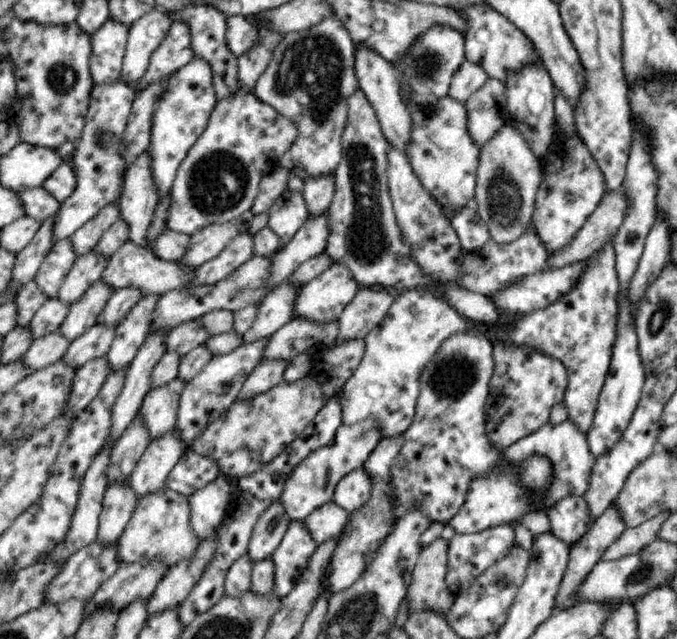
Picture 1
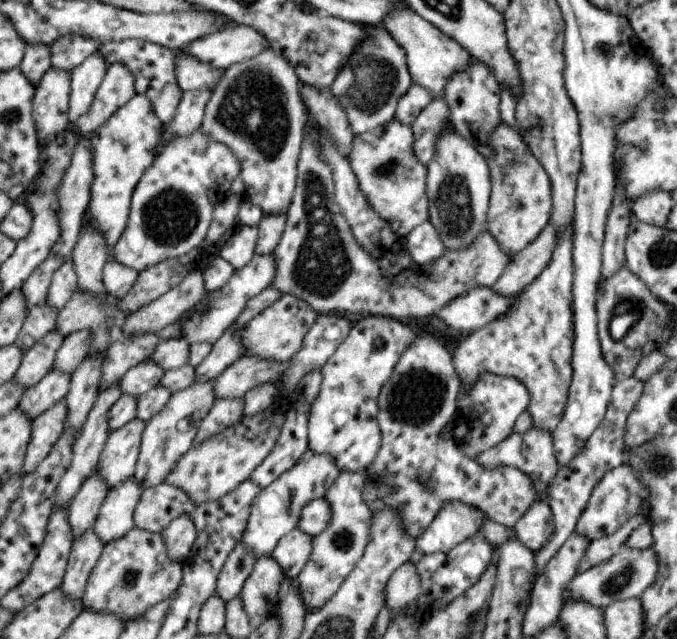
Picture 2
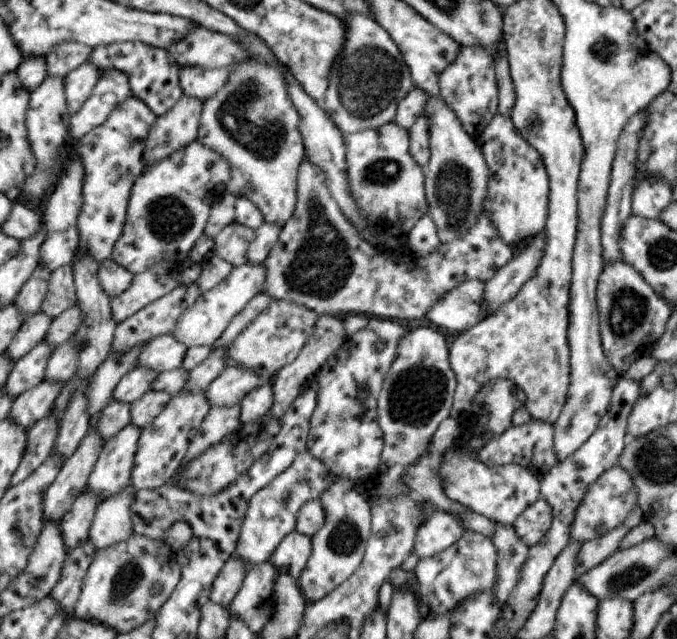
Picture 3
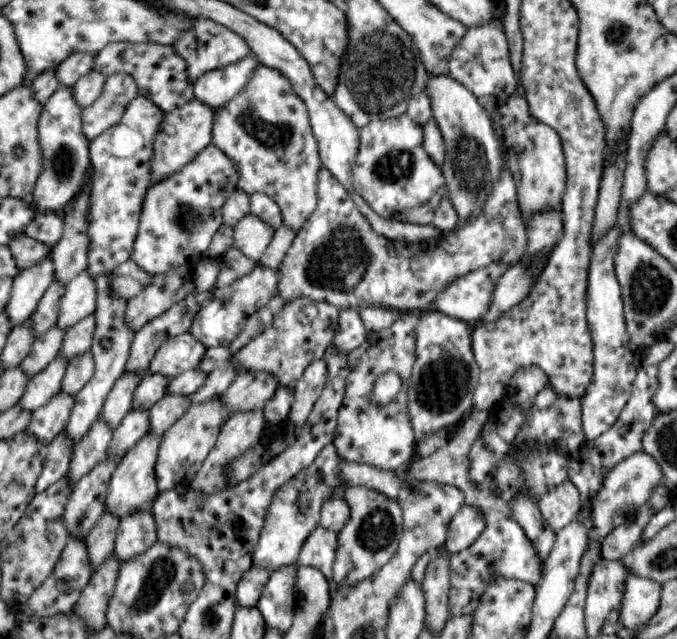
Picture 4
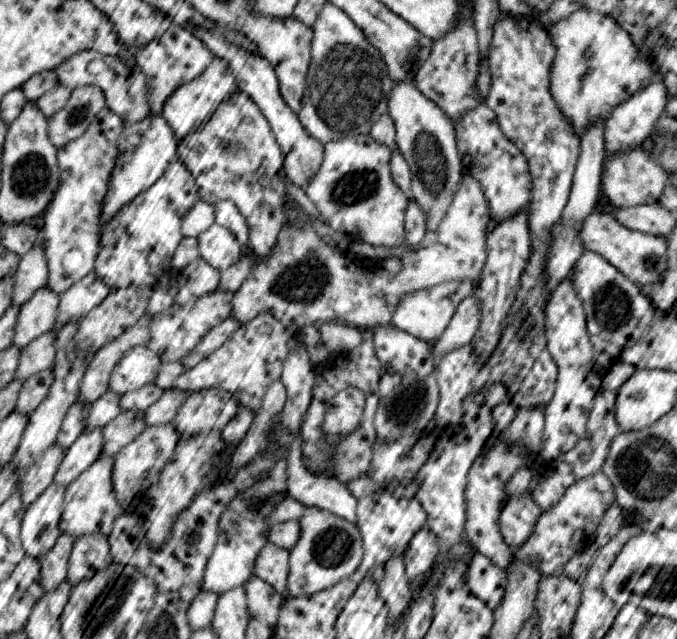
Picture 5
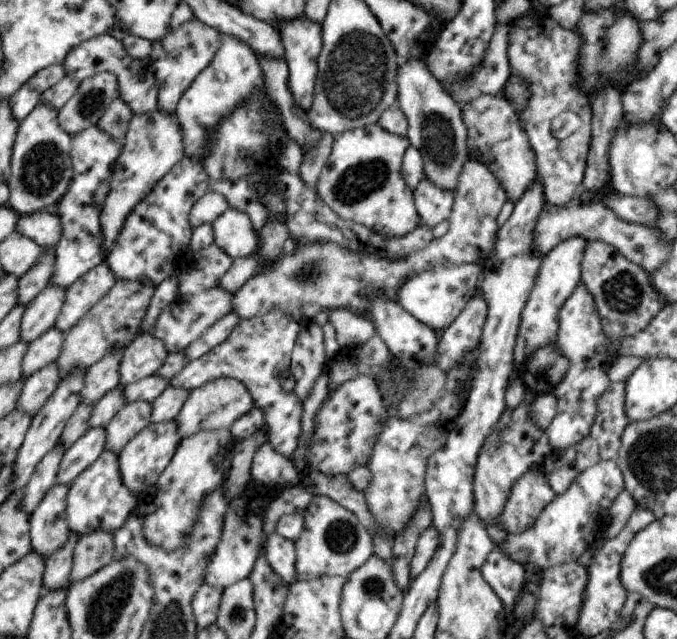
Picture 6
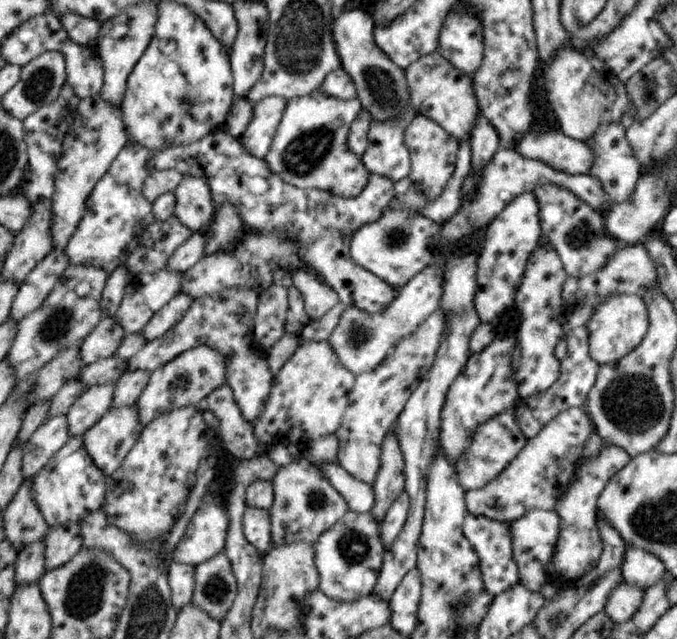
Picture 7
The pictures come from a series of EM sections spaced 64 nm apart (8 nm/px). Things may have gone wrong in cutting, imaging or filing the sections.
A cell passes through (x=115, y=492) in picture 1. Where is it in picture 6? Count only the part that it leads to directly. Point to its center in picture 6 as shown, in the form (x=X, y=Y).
(x=50, y=633)

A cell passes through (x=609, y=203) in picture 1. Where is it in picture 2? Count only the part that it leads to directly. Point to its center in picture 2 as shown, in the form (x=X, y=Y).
(x=521, y=271)

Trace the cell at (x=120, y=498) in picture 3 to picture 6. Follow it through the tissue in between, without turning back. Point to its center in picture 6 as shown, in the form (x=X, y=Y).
(x=94, y=551)

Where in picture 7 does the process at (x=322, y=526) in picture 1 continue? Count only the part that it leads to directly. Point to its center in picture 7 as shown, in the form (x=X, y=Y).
(x=257, y=523)

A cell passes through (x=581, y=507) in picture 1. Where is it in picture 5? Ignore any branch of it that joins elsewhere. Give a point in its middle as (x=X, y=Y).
(x=520, y=514)

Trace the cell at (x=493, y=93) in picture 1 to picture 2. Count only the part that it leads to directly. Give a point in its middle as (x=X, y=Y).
(x=427, y=127)

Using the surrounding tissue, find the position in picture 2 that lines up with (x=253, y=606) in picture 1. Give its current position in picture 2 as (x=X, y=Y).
(x=228, y=636)

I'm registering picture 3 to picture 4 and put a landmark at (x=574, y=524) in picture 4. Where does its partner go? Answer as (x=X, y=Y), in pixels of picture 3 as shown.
(x=544, y=538)

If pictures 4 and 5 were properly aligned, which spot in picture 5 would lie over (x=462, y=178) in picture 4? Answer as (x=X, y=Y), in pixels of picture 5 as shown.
(x=429, y=198)

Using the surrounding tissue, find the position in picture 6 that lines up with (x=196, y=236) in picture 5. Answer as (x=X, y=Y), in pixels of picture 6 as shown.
(x=209, y=225)

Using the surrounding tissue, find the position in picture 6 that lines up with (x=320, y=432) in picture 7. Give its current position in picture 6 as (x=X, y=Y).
(x=348, y=468)

